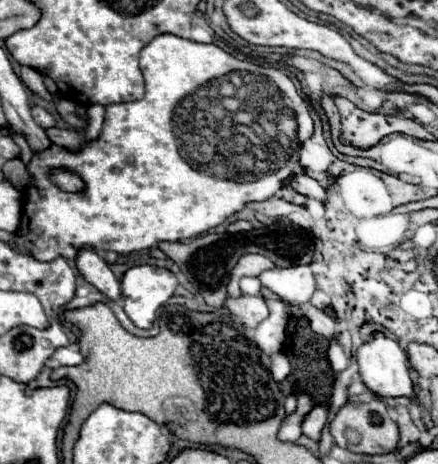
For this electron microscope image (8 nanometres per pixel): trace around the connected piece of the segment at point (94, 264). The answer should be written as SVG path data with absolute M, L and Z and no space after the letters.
M89 249L79 251L77 269L87 279L87 283L91 283L93 287L97 287L109 299L117 301L117 299L123 297L123 293L121 293L121 281L113 275L113 271L109 269L109 265L95 251L89 251Z

